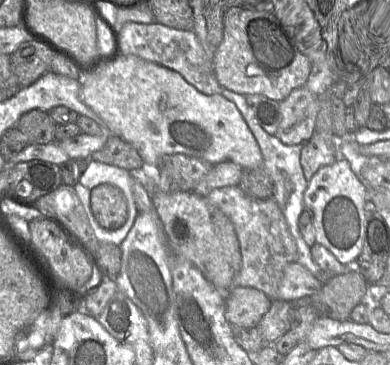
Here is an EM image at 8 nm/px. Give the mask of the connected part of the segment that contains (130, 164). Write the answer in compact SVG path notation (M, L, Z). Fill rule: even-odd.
M110 134L104 147L94 152L90 159L127 171L141 169L144 164L142 157L130 143L117 135Z

